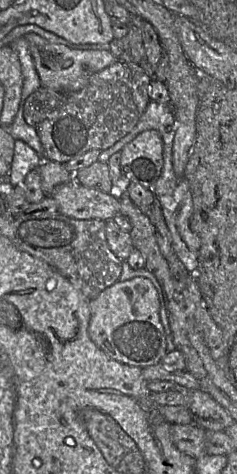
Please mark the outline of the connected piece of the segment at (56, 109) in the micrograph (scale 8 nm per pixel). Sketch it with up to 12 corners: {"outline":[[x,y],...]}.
{"outline":[[116,61],[77,92],[40,86],[23,116],[43,161],[105,150],[135,127],[153,77]]}

